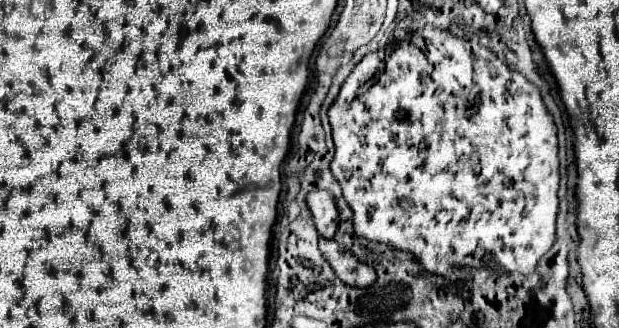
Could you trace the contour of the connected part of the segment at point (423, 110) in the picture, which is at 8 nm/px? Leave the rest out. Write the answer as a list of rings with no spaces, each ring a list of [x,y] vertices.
[[[421,26],[413,30],[409,38],[401,42],[391,42],[385,48],[365,54],[363,60],[343,82],[337,100],[329,108],[329,120],[335,142],[335,158],[331,162],[331,172],[339,180],[345,200],[353,208],[353,224],[359,236],[413,252],[429,272],[445,272],[453,266],[503,266],[505,270],[517,270],[523,276],[530,276],[539,258],[555,244],[555,218],[559,210],[557,126],[543,106],[539,88],[527,78],[523,78],[523,74],[519,74],[517,70],[511,70],[479,42],[459,38],[449,30],[437,30],[435,26]]]

